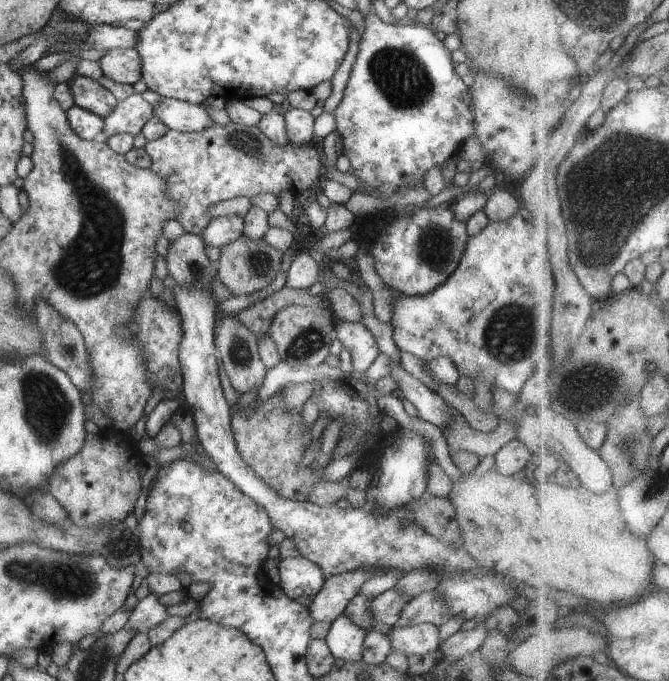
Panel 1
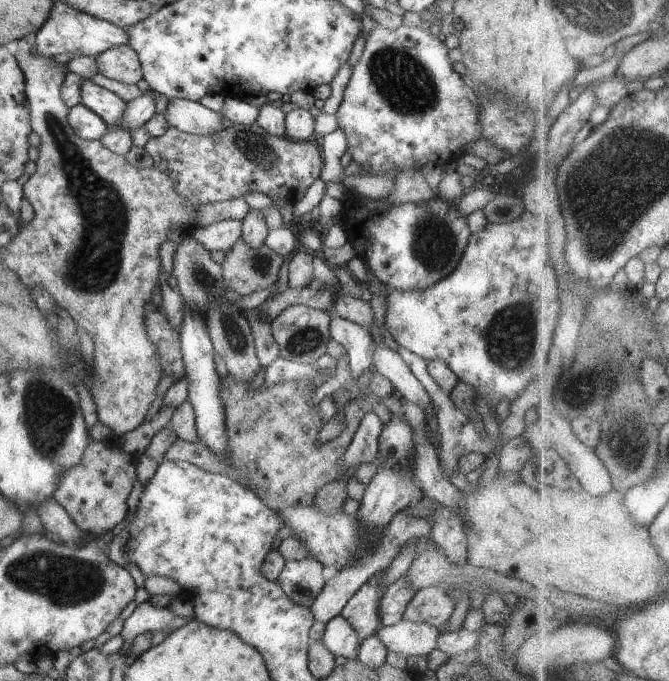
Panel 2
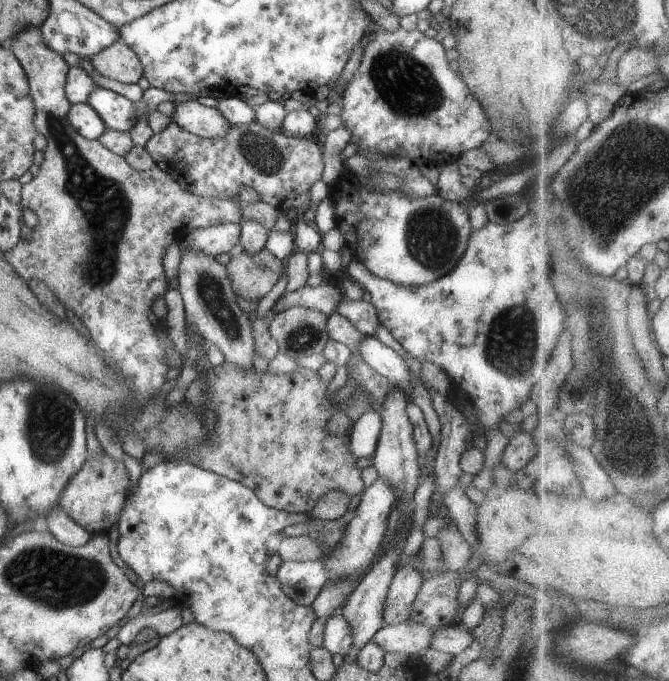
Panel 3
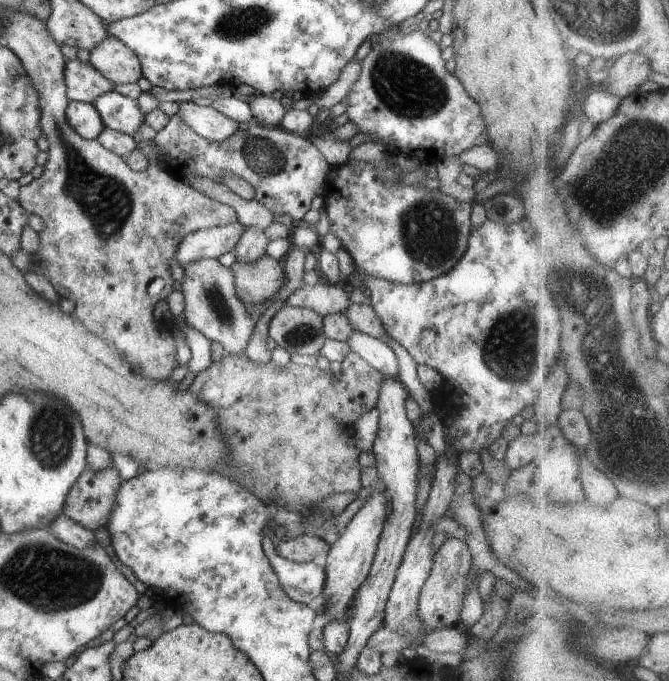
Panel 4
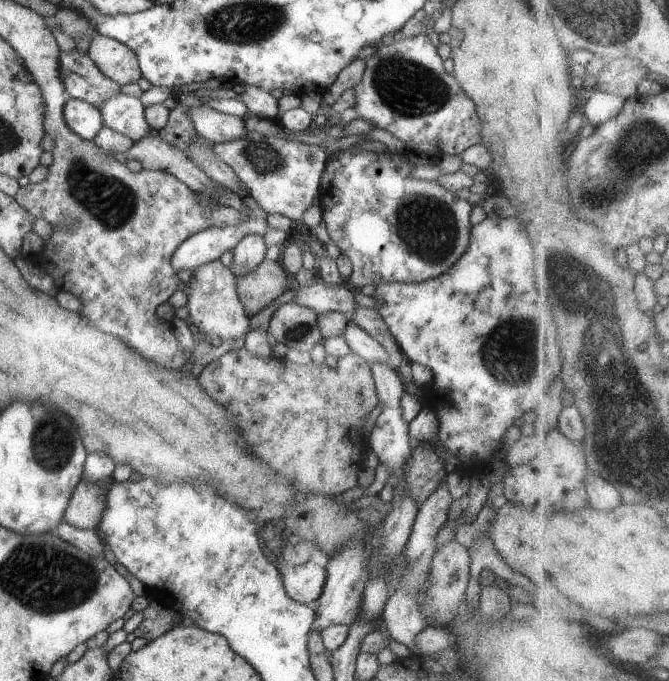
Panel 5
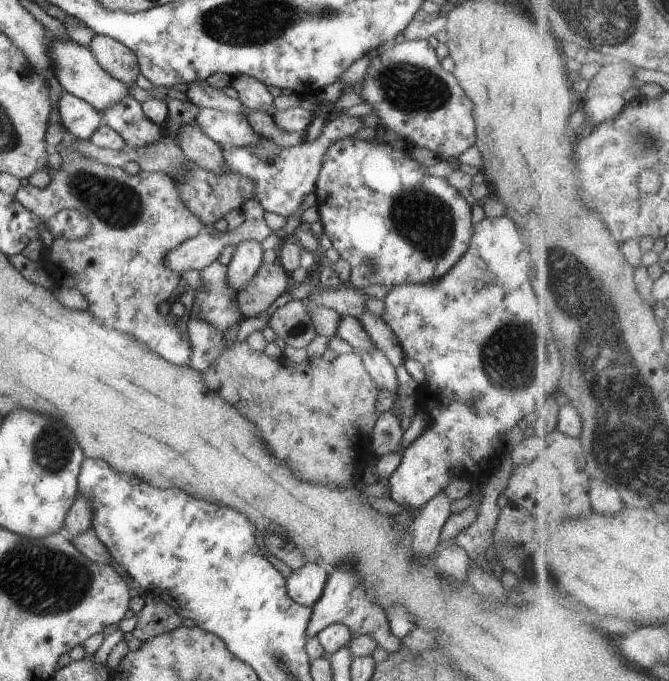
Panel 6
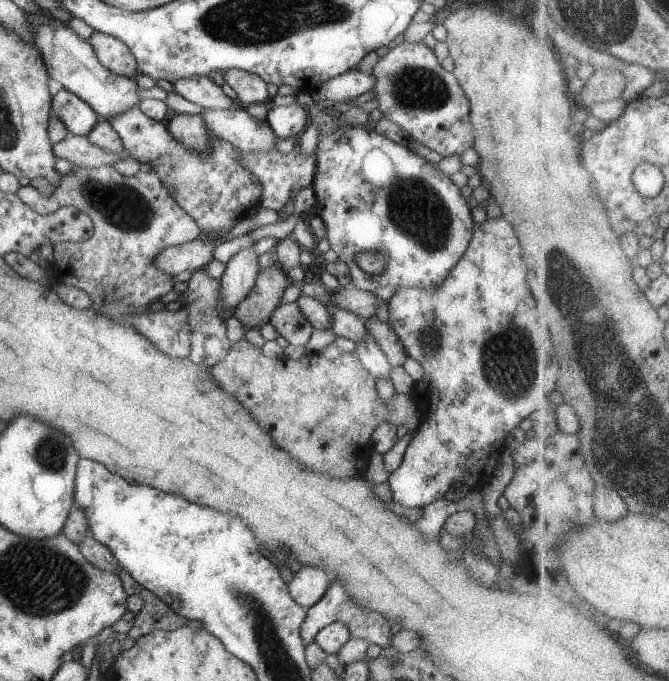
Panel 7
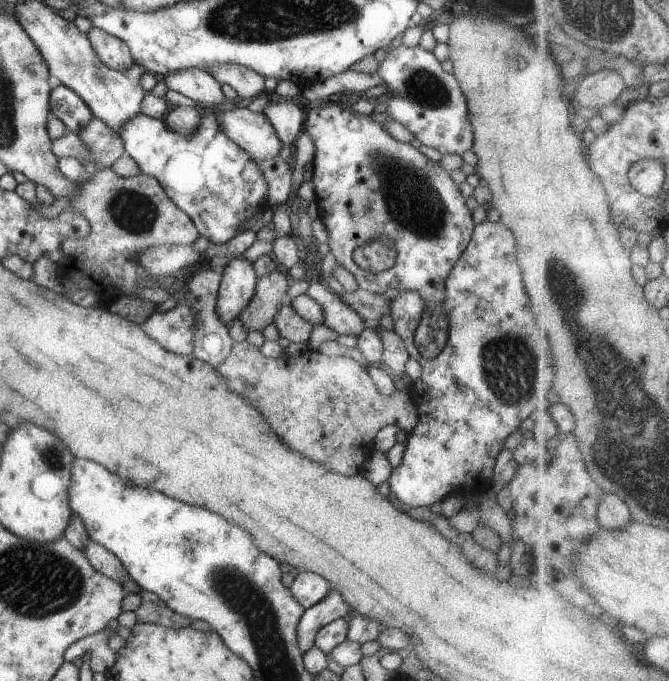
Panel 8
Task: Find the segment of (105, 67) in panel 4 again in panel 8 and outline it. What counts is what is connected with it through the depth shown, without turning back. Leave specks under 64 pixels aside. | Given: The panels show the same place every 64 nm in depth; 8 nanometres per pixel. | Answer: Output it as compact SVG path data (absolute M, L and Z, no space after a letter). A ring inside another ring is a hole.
M94 27L86 36L91 42L94 52L106 66L114 70L128 70L130 66L134 66L135 60L130 49L120 38Z

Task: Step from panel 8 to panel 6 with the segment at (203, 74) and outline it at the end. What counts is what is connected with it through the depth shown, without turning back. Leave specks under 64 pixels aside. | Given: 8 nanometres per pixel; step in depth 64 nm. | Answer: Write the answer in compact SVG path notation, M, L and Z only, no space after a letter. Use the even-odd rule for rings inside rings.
M206 81L196 82L188 85L190 88L185 93L189 101L196 104L200 109L223 111L226 113L246 114L247 109L240 100L233 100L224 95L222 90L208 86Z

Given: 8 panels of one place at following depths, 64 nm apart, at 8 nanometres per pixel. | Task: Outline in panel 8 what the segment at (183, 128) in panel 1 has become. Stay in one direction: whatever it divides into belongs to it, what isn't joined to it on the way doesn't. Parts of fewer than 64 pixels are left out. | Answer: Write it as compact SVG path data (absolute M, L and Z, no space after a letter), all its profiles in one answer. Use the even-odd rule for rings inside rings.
M238 105L236 107L225 107L222 112L218 112L218 122L220 128L224 130L224 134L228 134L228 138L232 142L236 142L238 146L245 150L252 160L260 162L264 158L274 158L280 154L282 143L276 134L276 130L271 126L270 120L264 113L252 112L246 106Z

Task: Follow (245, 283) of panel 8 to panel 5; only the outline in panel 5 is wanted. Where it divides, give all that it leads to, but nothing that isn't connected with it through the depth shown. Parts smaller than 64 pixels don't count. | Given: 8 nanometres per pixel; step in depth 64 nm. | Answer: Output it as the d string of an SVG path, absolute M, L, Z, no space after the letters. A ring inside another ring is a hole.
M250 234L242 238L231 252L234 254L231 272L238 278L265 260L267 246L262 236Z

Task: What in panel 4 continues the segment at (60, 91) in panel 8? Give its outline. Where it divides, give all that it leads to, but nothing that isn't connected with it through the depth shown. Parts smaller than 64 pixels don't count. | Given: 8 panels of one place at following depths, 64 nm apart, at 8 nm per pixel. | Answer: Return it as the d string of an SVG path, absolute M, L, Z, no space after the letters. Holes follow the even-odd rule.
M69 101L66 120L72 130L85 139L96 139L105 126L93 104Z

